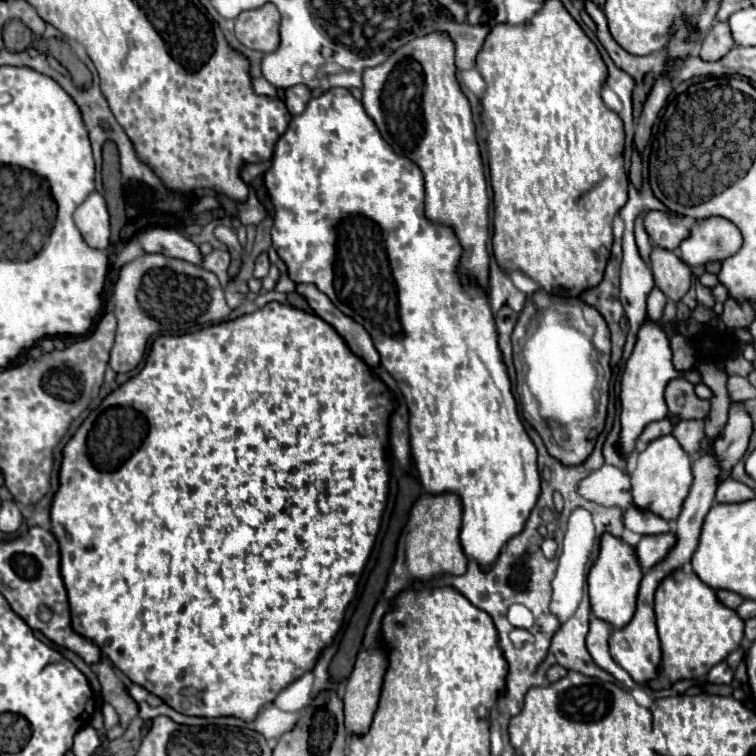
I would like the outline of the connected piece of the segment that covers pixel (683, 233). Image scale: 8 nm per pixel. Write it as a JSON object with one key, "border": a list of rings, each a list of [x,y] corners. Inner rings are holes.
{"border":[[[650,210],[644,220],[644,226],[652,242],[666,250],[676,250],[680,242],[688,236],[688,228],[682,224],[682,220],[676,214],[668,212]]]}

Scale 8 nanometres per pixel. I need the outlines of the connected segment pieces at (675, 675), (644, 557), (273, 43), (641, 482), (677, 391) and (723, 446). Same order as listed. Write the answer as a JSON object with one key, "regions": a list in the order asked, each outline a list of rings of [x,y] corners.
{"regions":[[[[684,570],[672,572],[668,578],[662,580],[662,584],[656,590],[656,626],[660,636],[660,648],[662,648],[662,662],[660,662],[660,676],[670,678],[670,682],[686,680],[686,678],[700,678],[706,676],[712,666],[726,660],[730,652],[734,652],[742,638],[744,638],[744,622],[740,616],[720,604],[716,600],[716,594],[712,588],[708,588],[696,574],[686,574]]],[[[668,532],[668,534],[656,534],[656,536],[644,536],[638,542],[638,546],[634,548],[640,568],[646,572],[652,566],[656,566],[672,550],[674,544],[676,544],[676,538],[674,538],[672,532]]],[[[264,4],[254,10],[246,10],[236,18],[236,38],[252,50],[274,52],[280,44],[280,12],[274,4]]],[[[672,434],[660,436],[652,440],[644,452],[638,454],[638,464],[630,480],[632,480],[632,504],[636,508],[650,510],[664,520],[676,520],[692,486],[690,456],[684,452],[684,448]]],[[[678,376],[666,386],[666,404],[670,414],[682,416],[686,420],[690,418],[704,420],[710,412],[710,402],[700,400],[694,394],[694,386],[684,376]]],[[[738,402],[732,404],[732,410],[728,414],[728,422],[712,446],[712,452],[714,452],[718,466],[720,466],[718,480],[724,480],[726,476],[730,476],[736,462],[744,456],[744,452],[748,448],[750,434],[752,434],[750,416],[744,412],[742,404],[738,404]]]]}

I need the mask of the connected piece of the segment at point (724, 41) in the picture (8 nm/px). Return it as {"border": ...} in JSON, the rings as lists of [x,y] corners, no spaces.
{"border":[[[718,22],[710,28],[710,32],[702,40],[700,58],[702,60],[720,60],[724,54],[728,54],[734,46],[730,28],[726,22]]]}

